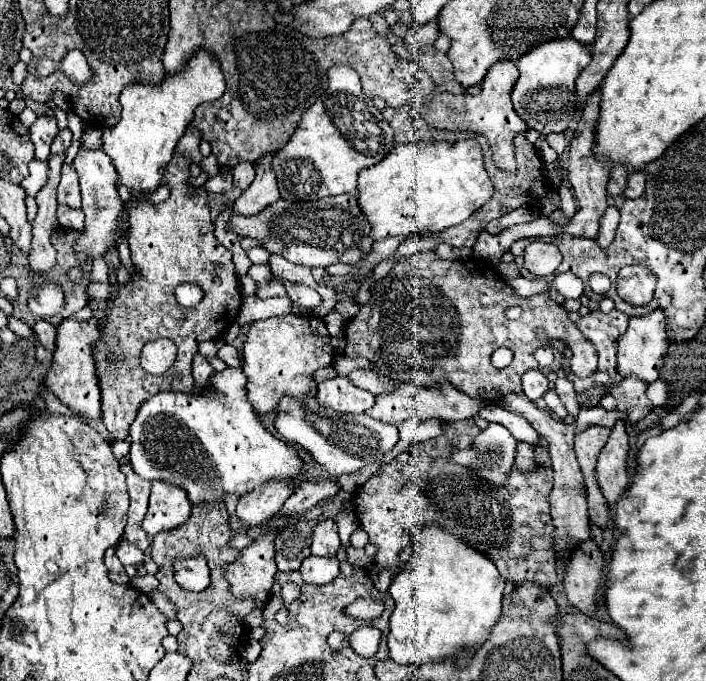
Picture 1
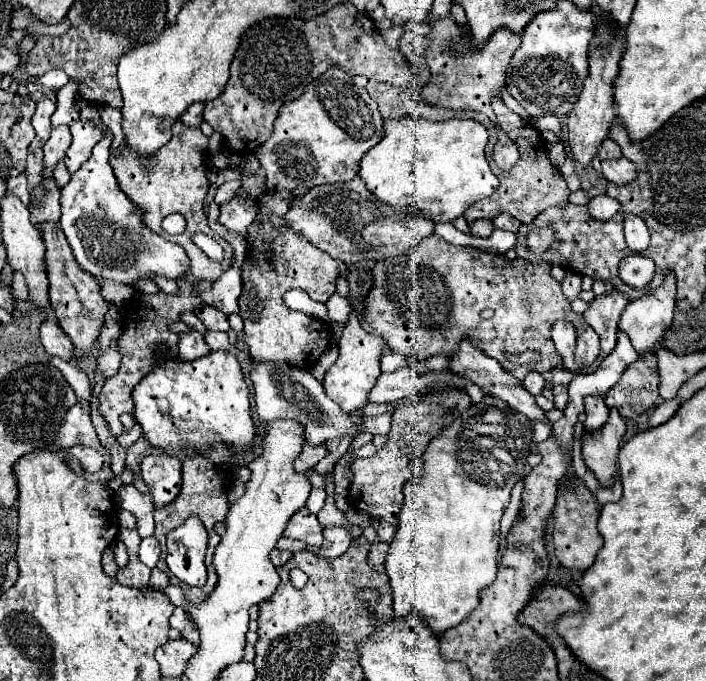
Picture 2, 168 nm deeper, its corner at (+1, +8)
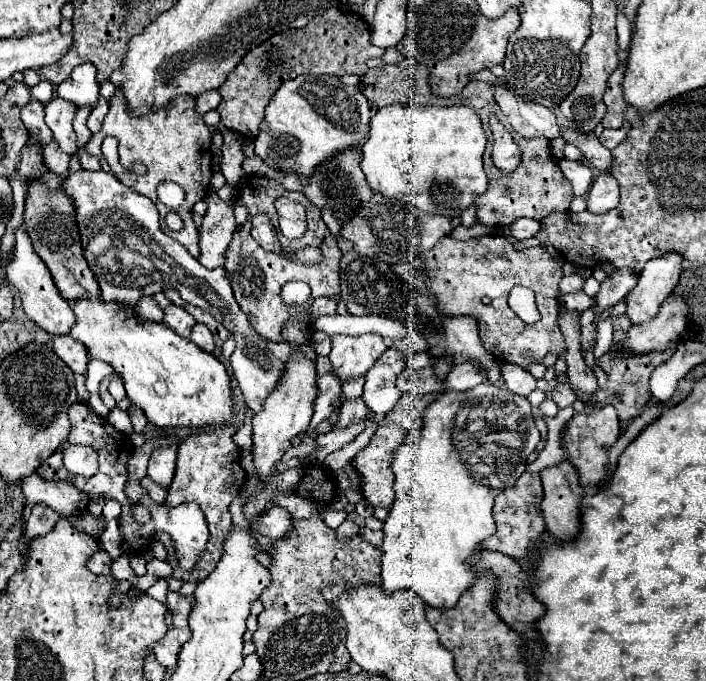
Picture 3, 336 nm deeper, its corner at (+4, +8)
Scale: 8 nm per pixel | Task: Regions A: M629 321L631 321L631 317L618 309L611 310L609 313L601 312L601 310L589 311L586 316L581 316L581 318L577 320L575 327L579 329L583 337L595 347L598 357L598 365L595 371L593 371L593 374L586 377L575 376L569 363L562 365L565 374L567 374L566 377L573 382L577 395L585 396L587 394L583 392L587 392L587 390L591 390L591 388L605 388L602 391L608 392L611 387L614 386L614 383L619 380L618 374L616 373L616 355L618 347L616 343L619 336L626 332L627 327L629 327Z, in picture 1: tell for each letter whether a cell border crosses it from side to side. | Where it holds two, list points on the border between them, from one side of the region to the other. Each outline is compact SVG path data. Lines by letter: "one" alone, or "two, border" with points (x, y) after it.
A: one

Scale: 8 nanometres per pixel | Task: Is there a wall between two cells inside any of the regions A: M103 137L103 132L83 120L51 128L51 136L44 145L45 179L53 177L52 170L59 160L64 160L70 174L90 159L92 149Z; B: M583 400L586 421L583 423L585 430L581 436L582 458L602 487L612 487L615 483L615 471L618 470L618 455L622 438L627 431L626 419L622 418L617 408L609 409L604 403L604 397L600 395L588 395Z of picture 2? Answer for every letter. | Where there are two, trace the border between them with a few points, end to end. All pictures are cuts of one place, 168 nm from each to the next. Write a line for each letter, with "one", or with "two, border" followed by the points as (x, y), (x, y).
A: two, border (70, 127), (72, 139), (65, 151), (64, 159)
B: two, border (609, 409), (607, 420), (600, 427), (585, 429)

